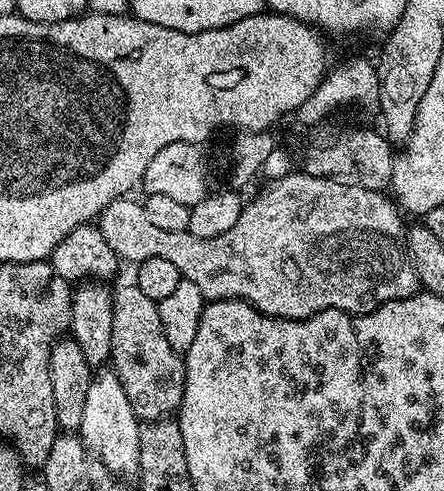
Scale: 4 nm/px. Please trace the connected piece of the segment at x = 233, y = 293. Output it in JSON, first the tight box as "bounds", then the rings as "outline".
{"bounds":[98,173,421,319],"outline":[[[303,173],[284,175],[281,179],[271,180],[267,186],[268,191],[254,196],[252,200],[249,198],[245,202],[242,213],[238,217],[238,222],[234,224],[234,229],[226,229],[226,233],[222,233],[222,237],[217,239],[199,239],[191,235],[188,230],[158,229],[150,222],[150,217],[146,217],[143,202],[137,201],[135,203],[132,197],[116,199],[109,207],[105,207],[98,216],[98,226],[102,237],[106,237],[106,241],[110,241],[110,249],[114,249],[121,260],[128,262],[129,259],[129,264],[135,265],[146,261],[150,257],[162,257],[166,261],[171,261],[183,278],[194,281],[194,285],[198,285],[198,289],[203,293],[205,300],[243,299],[255,311],[261,311],[264,315],[273,315],[275,319],[308,319],[310,316],[318,314],[319,311],[345,311],[347,315],[365,315],[367,311],[373,311],[375,307],[379,307],[382,303],[389,303],[395,299],[405,299],[421,290],[420,279],[416,276],[416,270],[405,247],[406,223],[400,220],[400,215],[402,216],[401,208],[384,191],[371,191],[351,181],[325,179],[322,175],[306,175]]]}

